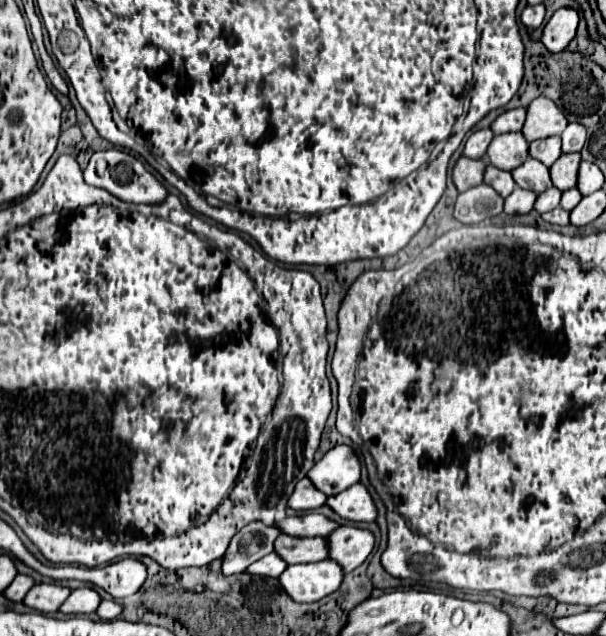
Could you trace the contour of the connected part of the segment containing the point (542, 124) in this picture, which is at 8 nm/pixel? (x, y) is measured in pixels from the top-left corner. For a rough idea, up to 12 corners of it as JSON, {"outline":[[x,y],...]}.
{"outline":[[545,97],[527,107],[527,141],[561,135],[567,115]]}

